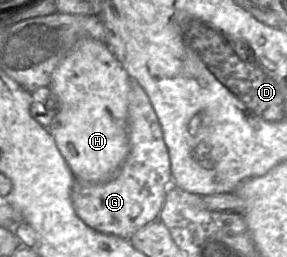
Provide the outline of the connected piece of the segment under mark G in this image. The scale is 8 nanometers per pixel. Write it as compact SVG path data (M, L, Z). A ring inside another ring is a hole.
M130 78L127 134L129 152L117 174L105 182L75 179L71 202L77 216L90 228L130 239L140 228L158 219L167 188L172 182L170 159L162 129L151 102L135 80Z

